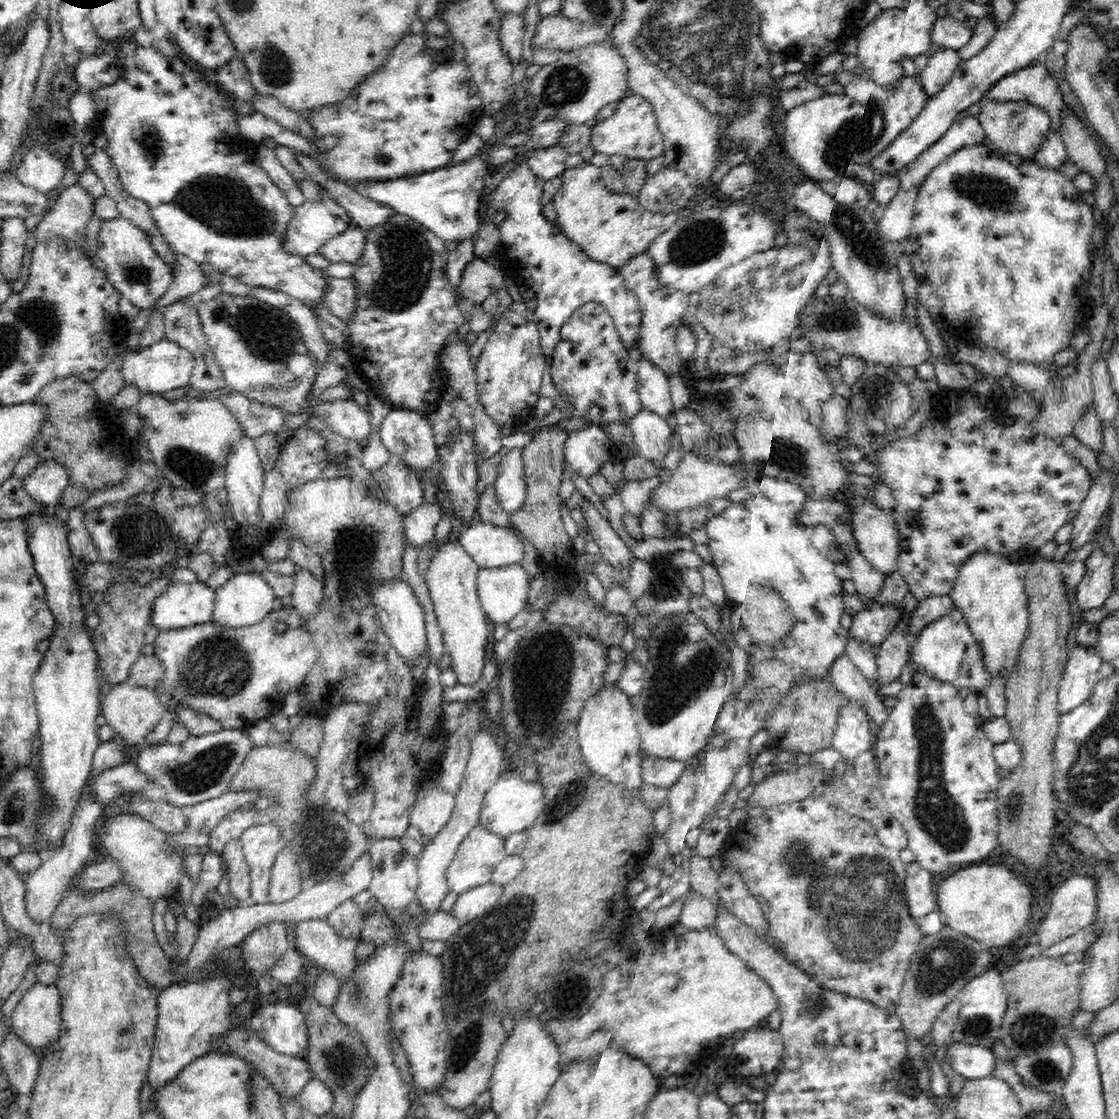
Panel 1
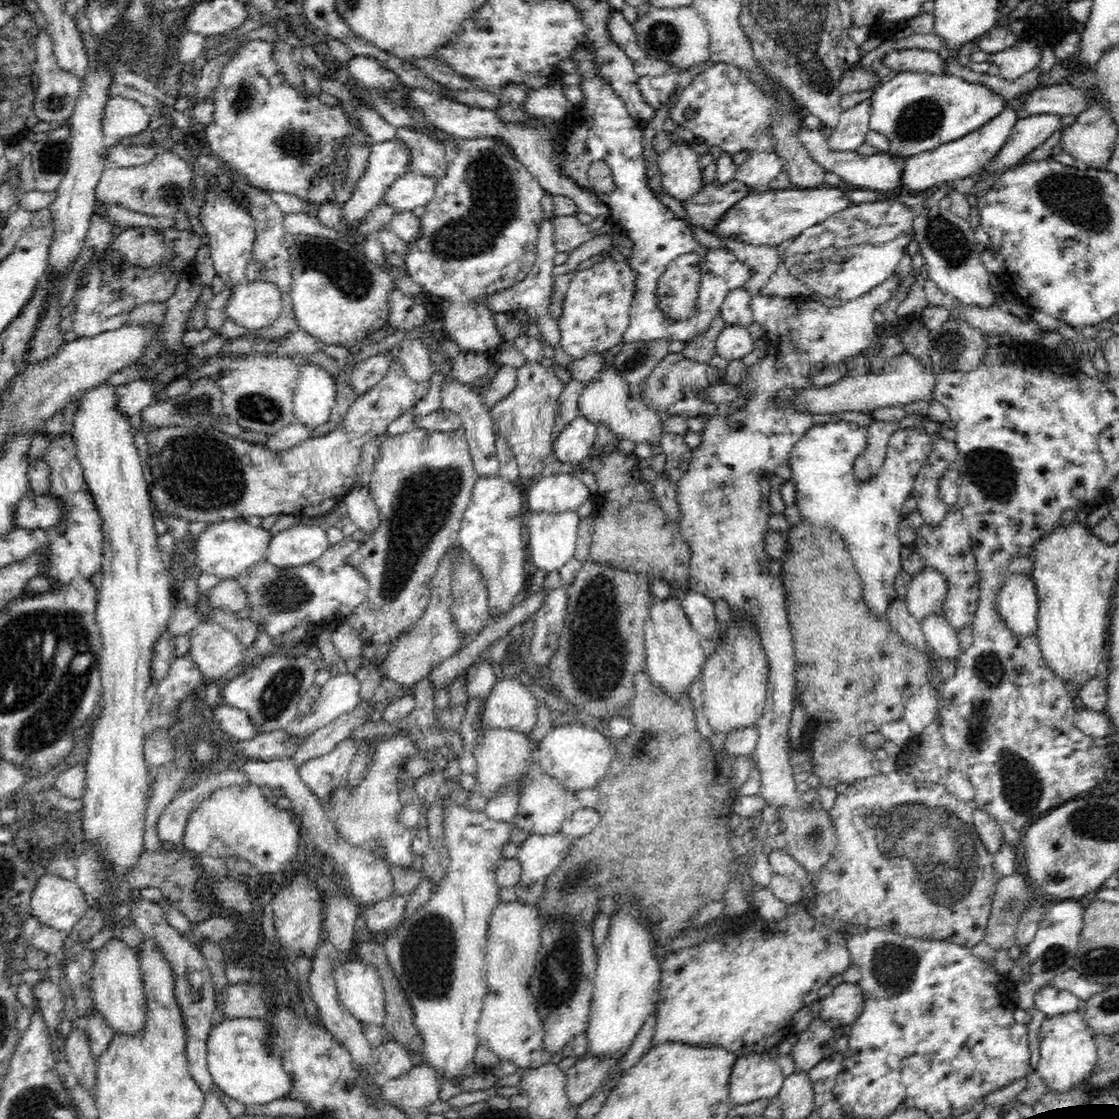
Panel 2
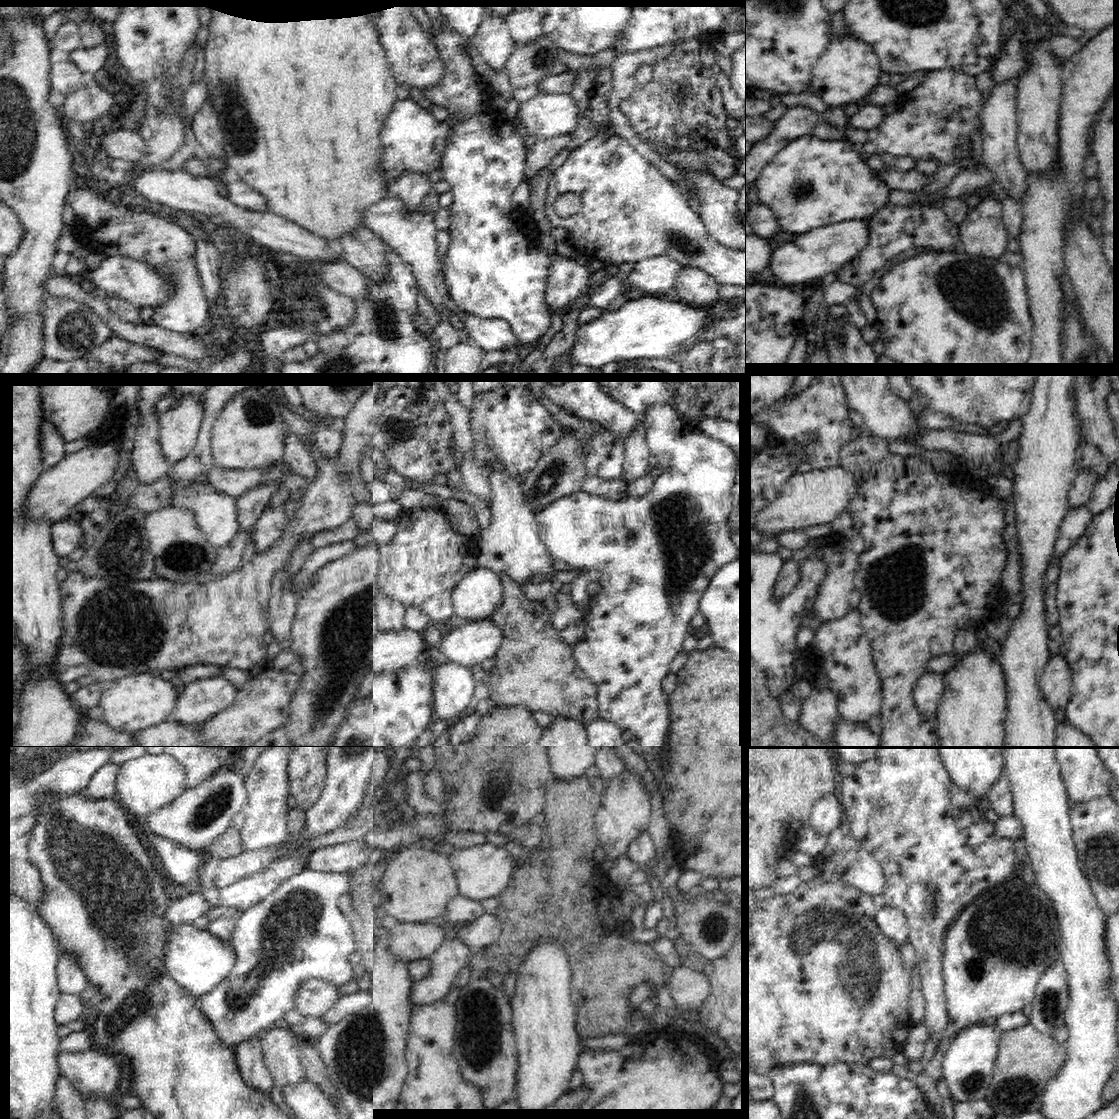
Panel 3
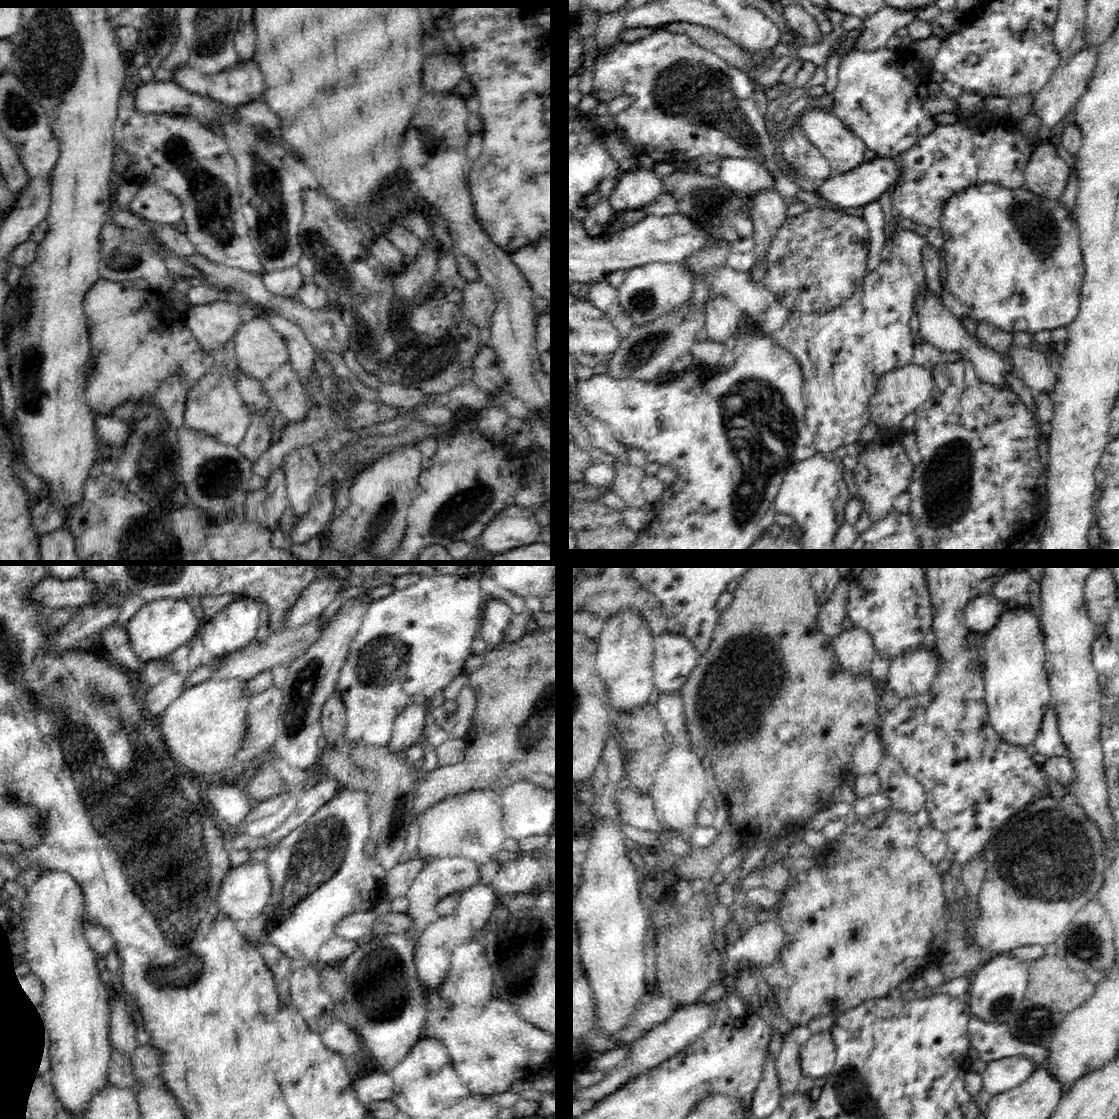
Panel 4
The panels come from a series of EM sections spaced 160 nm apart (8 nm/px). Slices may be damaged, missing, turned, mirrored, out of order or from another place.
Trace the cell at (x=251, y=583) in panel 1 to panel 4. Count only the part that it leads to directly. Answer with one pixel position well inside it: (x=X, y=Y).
(x=236, y=625)

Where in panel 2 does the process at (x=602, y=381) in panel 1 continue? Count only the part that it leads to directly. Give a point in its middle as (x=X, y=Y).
(x=678, y=285)

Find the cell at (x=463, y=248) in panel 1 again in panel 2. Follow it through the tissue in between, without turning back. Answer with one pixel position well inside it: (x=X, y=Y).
(x=535, y=293)

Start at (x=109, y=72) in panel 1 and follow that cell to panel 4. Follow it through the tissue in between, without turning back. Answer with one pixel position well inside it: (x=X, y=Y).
(x=246, y=82)

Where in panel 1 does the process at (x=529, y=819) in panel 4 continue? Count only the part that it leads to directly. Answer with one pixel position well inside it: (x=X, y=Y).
(x=509, y=807)

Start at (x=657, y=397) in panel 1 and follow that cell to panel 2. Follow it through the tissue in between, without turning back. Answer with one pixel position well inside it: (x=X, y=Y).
(x=737, y=312)

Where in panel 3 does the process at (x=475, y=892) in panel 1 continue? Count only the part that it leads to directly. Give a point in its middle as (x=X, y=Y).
(x=449, y=961)

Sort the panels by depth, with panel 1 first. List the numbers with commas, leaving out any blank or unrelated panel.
1, 2, 3, 4

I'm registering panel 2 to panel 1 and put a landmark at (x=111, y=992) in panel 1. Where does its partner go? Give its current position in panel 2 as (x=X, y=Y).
(x=178, y=944)

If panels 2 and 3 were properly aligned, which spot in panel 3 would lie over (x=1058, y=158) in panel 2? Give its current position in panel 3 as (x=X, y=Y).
(x=945, y=242)

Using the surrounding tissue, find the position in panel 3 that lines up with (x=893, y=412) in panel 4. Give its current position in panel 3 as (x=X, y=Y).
(x=843, y=504)

